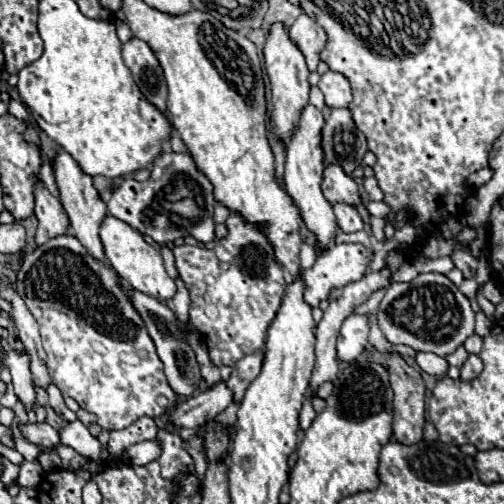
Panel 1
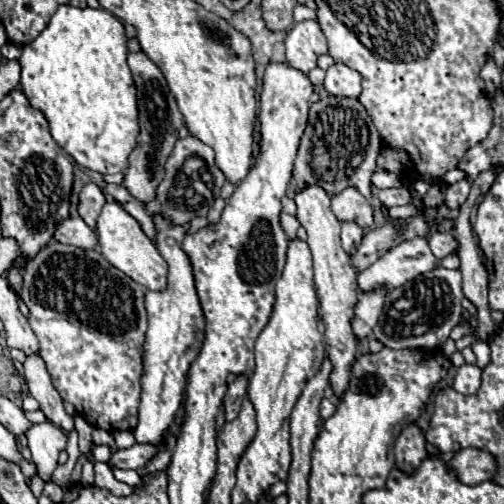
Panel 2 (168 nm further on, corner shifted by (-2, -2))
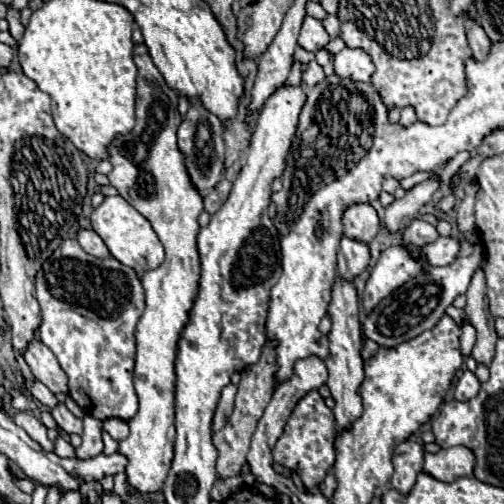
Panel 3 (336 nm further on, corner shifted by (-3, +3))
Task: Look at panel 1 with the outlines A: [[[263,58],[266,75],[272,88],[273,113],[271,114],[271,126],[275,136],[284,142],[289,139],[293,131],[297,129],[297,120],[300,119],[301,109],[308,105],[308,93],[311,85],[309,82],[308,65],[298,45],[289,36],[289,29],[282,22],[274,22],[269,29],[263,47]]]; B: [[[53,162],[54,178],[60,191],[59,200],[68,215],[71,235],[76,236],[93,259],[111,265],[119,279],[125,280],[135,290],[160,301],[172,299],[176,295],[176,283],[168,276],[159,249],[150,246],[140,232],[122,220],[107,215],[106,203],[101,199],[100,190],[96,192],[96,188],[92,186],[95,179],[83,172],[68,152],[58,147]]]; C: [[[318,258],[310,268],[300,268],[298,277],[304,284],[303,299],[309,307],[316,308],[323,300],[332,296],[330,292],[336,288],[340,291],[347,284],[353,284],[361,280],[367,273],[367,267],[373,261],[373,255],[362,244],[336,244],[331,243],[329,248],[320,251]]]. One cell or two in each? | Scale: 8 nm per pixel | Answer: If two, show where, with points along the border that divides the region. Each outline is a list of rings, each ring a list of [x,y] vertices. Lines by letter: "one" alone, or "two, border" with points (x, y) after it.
A: one
B: two, border (107, 215), (103, 218), (99, 227), (99, 237), (108, 263)
C: one

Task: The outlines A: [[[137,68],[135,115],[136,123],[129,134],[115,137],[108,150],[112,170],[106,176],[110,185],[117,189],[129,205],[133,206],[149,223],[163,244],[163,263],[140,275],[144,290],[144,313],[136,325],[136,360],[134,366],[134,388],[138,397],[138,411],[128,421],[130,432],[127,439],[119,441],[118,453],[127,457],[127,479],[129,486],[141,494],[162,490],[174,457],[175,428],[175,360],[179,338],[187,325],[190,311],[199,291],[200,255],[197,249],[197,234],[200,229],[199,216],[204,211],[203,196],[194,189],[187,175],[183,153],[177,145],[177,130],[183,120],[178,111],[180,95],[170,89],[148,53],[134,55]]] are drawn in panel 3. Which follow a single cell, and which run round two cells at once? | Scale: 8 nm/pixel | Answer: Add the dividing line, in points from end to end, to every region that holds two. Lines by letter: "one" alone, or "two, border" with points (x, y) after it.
A: one

